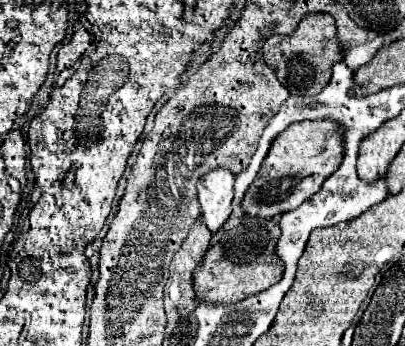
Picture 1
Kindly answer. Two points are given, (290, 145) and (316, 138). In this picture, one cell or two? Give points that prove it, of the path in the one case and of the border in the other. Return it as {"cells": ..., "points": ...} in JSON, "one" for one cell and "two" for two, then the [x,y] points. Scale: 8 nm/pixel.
{"cells":"one","points":[[316,141]]}

